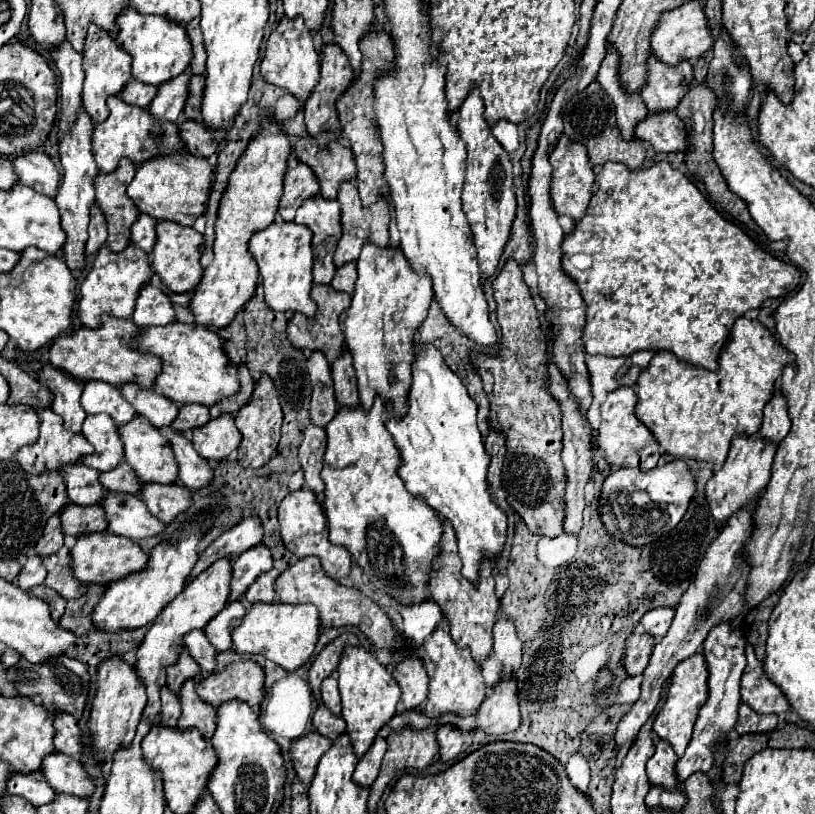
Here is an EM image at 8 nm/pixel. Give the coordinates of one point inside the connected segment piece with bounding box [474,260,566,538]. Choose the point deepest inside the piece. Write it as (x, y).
(533, 476)

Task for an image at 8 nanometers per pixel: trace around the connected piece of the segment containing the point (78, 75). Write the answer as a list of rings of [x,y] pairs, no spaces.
[[[68,40],[52,48],[52,60],[60,70],[60,104],[62,104],[62,118],[60,118],[60,136],[70,132],[76,112],[82,104],[82,54],[78,54]]]

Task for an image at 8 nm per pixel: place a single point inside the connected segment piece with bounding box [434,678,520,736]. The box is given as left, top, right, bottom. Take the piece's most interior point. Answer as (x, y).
(499, 714)

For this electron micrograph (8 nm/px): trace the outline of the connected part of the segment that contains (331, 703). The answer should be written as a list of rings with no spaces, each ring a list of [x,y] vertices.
[[[334,676],[322,682],[322,702],[330,708],[332,714],[340,714],[340,694],[338,694],[338,682]]]

